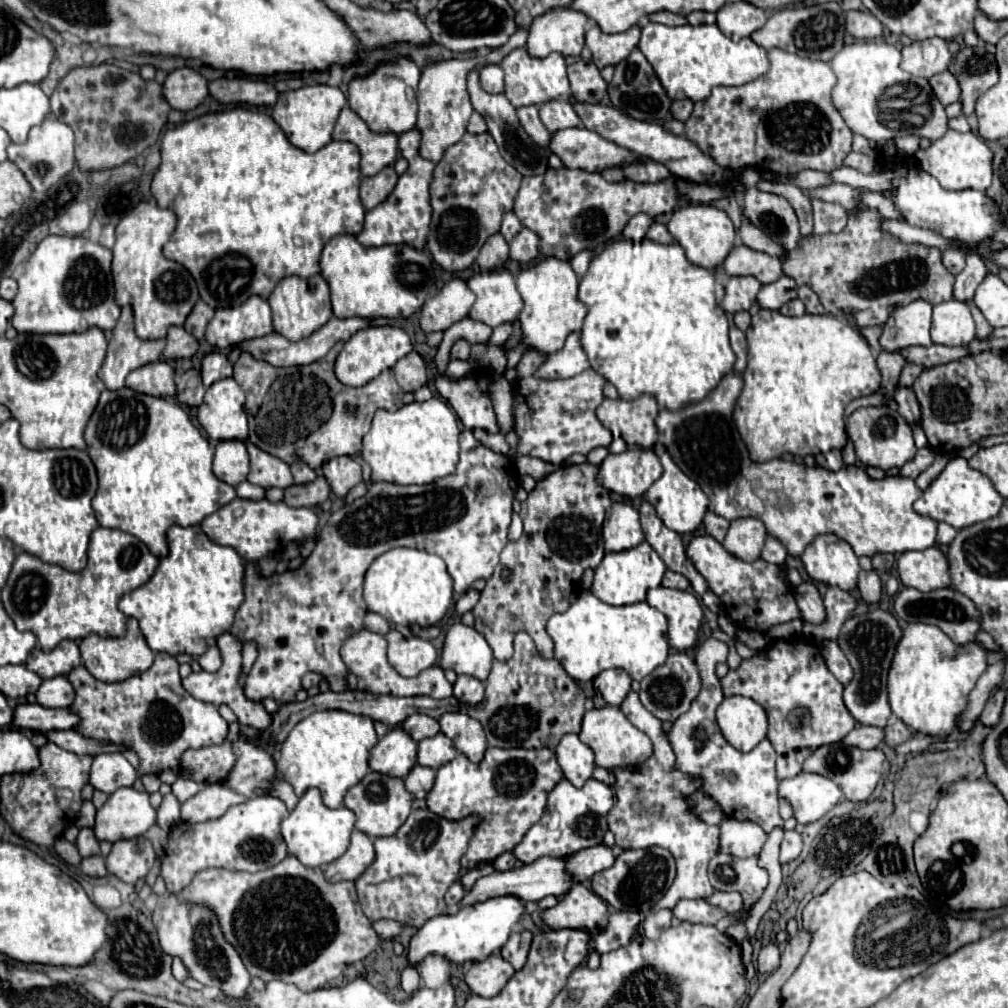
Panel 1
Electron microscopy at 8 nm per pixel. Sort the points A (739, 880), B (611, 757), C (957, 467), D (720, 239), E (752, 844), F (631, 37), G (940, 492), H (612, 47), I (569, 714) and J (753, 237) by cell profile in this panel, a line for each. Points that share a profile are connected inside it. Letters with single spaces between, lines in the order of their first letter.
A
B
C G
D
E
F H
I
J

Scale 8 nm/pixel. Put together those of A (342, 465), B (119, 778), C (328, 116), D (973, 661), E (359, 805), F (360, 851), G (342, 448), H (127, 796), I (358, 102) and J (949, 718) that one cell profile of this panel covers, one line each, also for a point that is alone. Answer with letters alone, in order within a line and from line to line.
A
B
C
D J
E
F
G
H
I

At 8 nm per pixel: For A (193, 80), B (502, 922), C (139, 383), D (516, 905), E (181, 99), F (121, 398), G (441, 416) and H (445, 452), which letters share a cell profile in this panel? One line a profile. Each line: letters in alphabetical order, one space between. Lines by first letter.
A E
B D
C
F
G H

